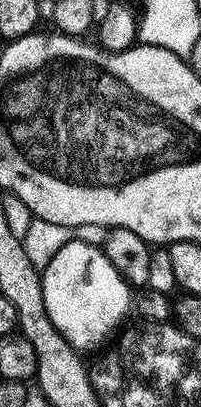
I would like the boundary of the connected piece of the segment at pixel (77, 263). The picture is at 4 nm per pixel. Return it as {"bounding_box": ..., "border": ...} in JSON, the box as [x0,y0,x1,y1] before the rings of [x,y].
{"bounding_box":[40,240,134,351],"border":[[[75,240],[66,243],[44,270],[40,278],[46,315],[58,331],[78,351],[100,345],[112,332],[121,328],[120,320],[127,315],[134,293],[120,272],[106,259],[103,248]]]}

